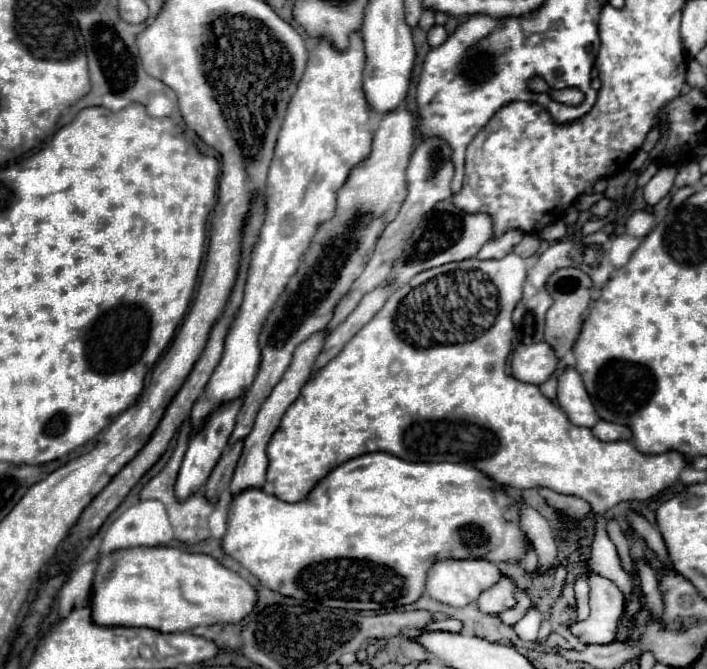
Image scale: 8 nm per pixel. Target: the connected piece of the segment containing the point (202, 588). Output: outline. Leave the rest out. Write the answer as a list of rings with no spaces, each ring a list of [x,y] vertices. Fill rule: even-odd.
[[[137,547],[111,553],[99,563],[91,591],[93,621],[97,625],[151,627],[161,633],[191,631],[195,627],[207,627],[215,623],[239,623],[253,611],[259,601],[255,587],[245,577],[223,567],[211,555],[187,553],[175,547]]]

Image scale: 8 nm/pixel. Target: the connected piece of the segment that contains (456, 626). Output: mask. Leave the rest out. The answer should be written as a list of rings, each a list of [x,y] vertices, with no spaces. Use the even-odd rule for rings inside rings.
[[[443,619],[443,621],[433,621],[431,625],[427,625],[425,629],[433,629],[433,631],[463,631],[463,623],[459,619]]]

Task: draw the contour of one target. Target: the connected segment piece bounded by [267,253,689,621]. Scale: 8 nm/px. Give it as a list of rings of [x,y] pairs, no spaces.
[[[509,253],[503,259],[489,259],[489,261],[479,261],[479,259],[465,259],[459,263],[447,263],[435,269],[427,269],[419,275],[415,275],[409,283],[399,285],[391,297],[387,299],[387,303],[383,305],[383,309],[343,347],[343,351],[333,357],[323,369],[319,369],[319,373],[305,383],[305,387],[301,389],[301,395],[297,397],[297,401],[287,409],[287,413],[281,419],[279,429],[273,433],[269,447],[267,447],[267,457],[269,457],[269,469],[267,469],[267,481],[273,483],[273,495],[279,497],[281,501],[301,501],[333,467],[349,461],[351,457],[359,457],[367,451],[387,451],[393,453],[401,459],[407,461],[433,461],[433,463],[443,463],[443,461],[451,461],[451,463],[465,463],[471,465],[475,469],[479,469],[483,475],[487,475],[489,479],[493,479],[497,485],[511,485],[515,489],[529,489],[529,487],[547,487],[555,493],[563,493],[563,495],[575,495],[575,497],[583,497],[587,503],[591,503],[593,511],[597,513],[597,535],[595,541],[591,545],[591,559],[589,559],[589,567],[583,575],[579,575],[575,579],[574,593],[577,606],[578,621],[585,620],[590,613],[589,607],[589,585],[587,585],[587,577],[589,573],[599,573],[601,577],[611,579],[615,585],[619,585],[619,589],[625,593],[625,603],[629,603],[631,597],[631,581],[627,577],[627,573],[621,567],[617,549],[613,545],[613,541],[609,539],[609,535],[605,533],[605,507],[613,507],[621,501],[645,501],[655,497],[657,493],[669,489],[671,485],[675,485],[679,481],[679,475],[685,467],[689,467],[689,459],[679,453],[679,451],[667,451],[661,455],[643,455],[639,453],[629,441],[613,441],[613,443],[605,443],[599,441],[597,437],[593,437],[591,429],[587,427],[577,427],[571,425],[571,421],[567,421],[567,415],[561,411],[559,405],[555,405],[553,401],[545,399],[539,391],[537,385],[529,385],[529,383],[521,383],[515,377],[505,373],[505,363],[509,357],[509,349],[511,349],[511,339],[513,339],[513,323],[511,323],[511,313],[515,309],[515,305],[521,299],[521,291],[523,291],[523,281],[525,281],[525,261],[515,255]]]

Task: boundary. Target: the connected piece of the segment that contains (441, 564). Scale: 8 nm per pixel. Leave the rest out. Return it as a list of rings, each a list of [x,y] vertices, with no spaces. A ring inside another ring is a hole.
[[[443,559],[435,561],[435,565],[431,565],[431,569],[427,571],[425,591],[439,603],[447,603],[451,607],[465,607],[473,603],[481,595],[481,591],[497,583],[499,577],[501,571],[497,569],[495,563],[487,559]]]

